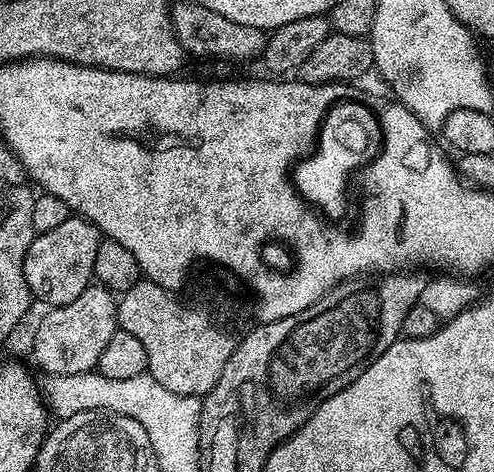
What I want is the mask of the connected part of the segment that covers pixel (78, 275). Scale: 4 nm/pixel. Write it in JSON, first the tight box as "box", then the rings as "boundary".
{"box":[24,216,101,308],"boundary":[[[79,216],[68,217],[66,224],[58,224],[58,228],[54,228],[51,232],[36,234],[26,252],[26,260],[24,261],[26,284],[33,299],[40,301],[41,298],[46,304],[45,307],[48,308],[65,306],[70,304],[70,300],[78,300],[78,296],[82,296],[84,289],[93,285],[94,256],[98,253],[98,244],[101,237],[100,230],[93,222]]]}

